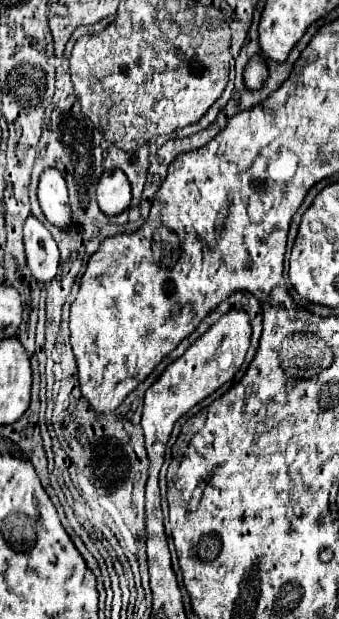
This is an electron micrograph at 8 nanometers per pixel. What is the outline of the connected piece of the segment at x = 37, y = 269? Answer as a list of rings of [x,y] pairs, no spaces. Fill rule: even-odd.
[[[29,215],[25,221],[23,243],[25,243],[27,267],[33,279],[41,285],[49,285],[57,275],[59,249],[49,231],[33,215]]]

